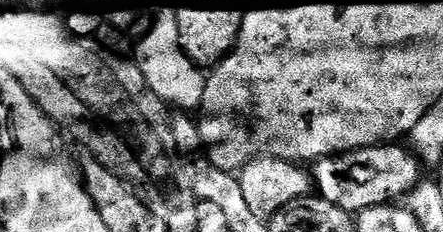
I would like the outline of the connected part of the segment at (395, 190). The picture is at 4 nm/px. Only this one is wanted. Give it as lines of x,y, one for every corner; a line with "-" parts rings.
379,144
313,163
312,186
317,197
353,216
377,206
401,203
423,181
424,166
405,145
398,145
402,144

